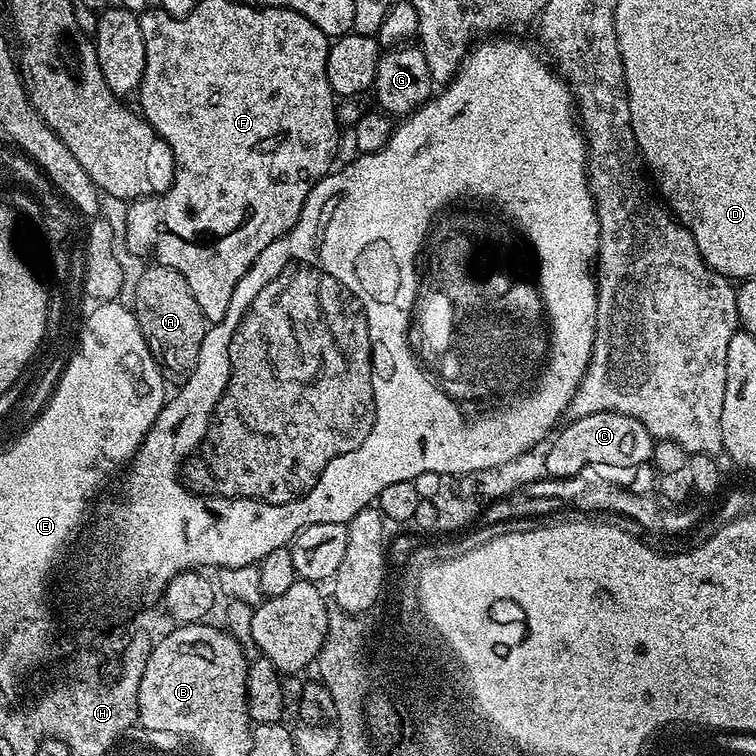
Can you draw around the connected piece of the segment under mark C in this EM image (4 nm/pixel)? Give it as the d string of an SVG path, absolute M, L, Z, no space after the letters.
M599 412L578 416L569 421L568 425L565 423L551 437L552 445L544 456L544 468L548 471L545 473L551 479L568 479L579 471L591 469L591 464L605 464L608 470L616 467L639 469L642 464L647 465L651 461L654 438L646 430L646 426L642 426L638 418L630 418L630 414Z

